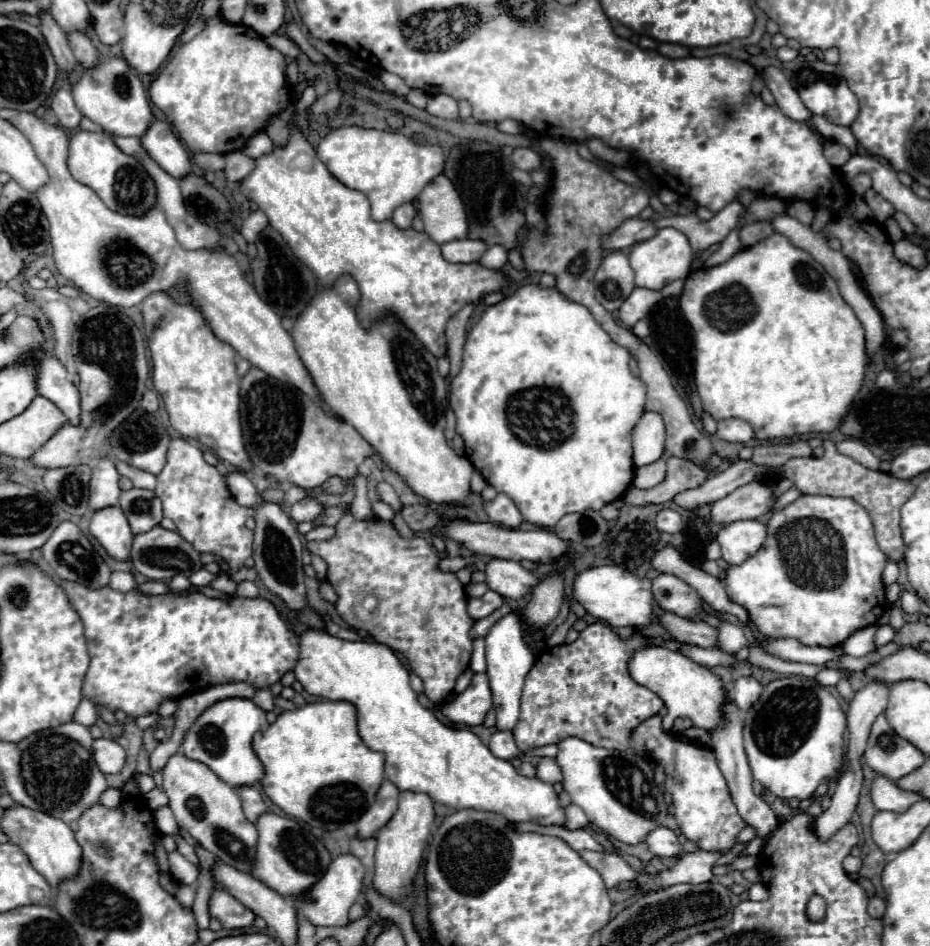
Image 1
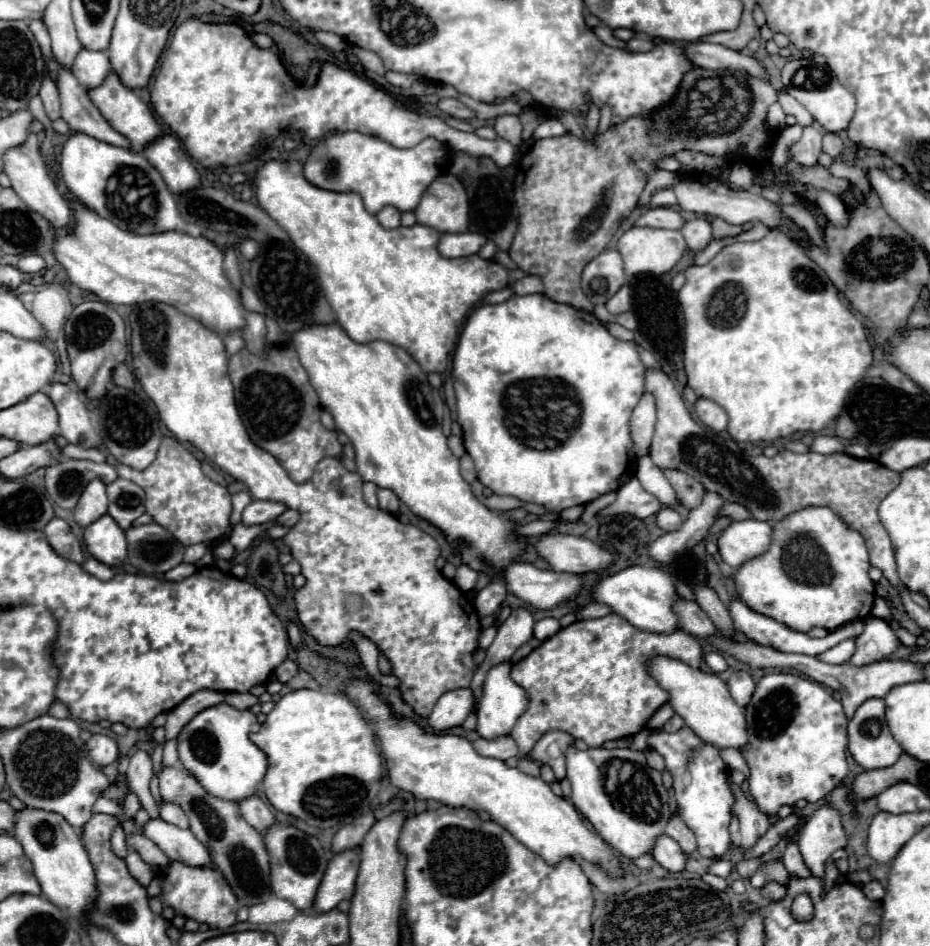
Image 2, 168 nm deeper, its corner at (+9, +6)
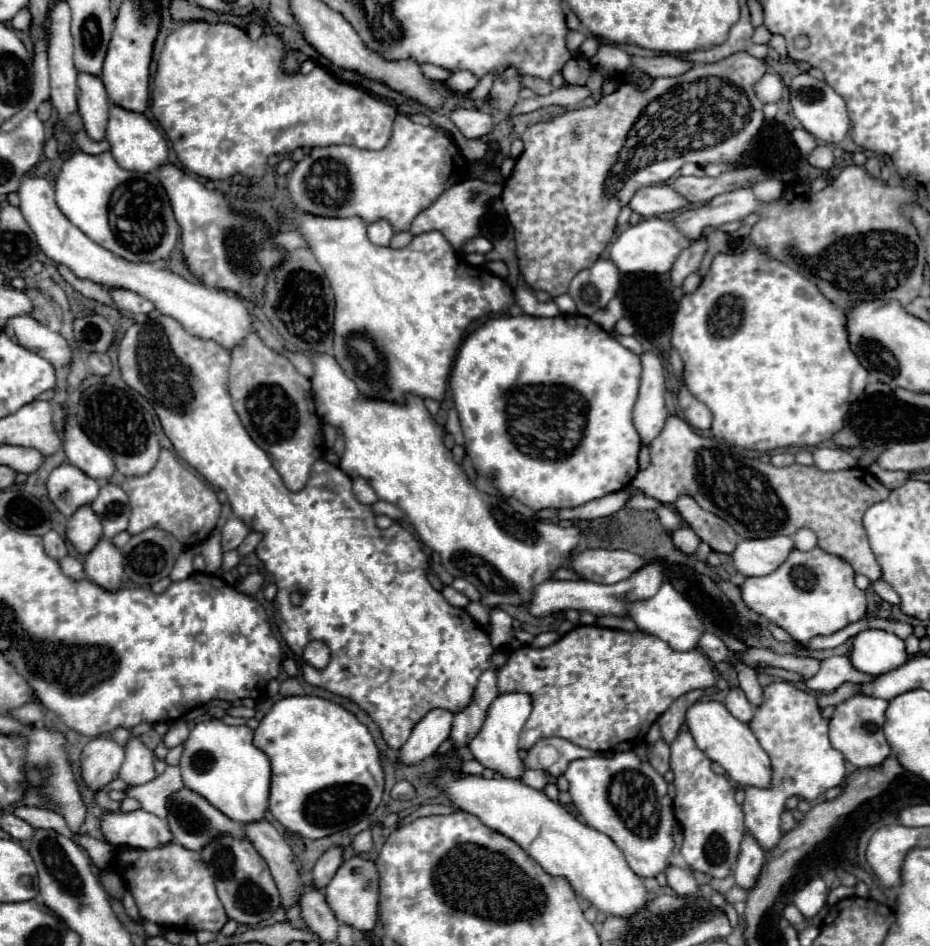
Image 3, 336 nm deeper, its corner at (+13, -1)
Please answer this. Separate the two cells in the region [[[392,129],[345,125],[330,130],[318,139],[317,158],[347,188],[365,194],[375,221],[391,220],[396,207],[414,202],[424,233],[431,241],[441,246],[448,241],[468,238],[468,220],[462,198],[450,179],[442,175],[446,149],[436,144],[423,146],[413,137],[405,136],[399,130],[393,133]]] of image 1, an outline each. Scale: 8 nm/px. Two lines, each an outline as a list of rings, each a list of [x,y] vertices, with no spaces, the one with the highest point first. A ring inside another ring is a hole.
[[[345,125],[330,130],[318,139],[317,158],[347,188],[357,189],[369,200],[375,221],[392,219],[396,207],[403,203],[416,202],[423,188],[442,174],[446,149],[440,145],[418,144],[413,137],[399,130],[375,130],[375,128]]]
[[[438,175],[423,188],[423,192],[416,199],[417,216],[422,220],[424,233],[431,241],[441,246],[442,243],[448,243],[455,239],[468,238],[468,220],[466,210],[460,198],[459,192],[445,175]]]

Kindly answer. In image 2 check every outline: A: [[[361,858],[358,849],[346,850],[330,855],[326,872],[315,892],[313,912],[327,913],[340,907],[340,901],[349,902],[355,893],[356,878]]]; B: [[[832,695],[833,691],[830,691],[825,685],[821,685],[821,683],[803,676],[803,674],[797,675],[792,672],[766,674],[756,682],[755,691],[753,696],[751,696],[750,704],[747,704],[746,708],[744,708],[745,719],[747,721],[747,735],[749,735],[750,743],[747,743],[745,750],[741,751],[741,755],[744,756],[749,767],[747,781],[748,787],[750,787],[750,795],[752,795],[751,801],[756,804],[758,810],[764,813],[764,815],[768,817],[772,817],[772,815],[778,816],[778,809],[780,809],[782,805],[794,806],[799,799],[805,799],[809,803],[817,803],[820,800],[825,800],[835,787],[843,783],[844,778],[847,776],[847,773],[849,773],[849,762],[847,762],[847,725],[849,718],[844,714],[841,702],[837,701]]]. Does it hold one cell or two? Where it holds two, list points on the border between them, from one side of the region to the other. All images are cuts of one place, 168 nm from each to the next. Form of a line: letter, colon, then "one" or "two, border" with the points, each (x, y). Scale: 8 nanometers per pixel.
A: one
B: one

